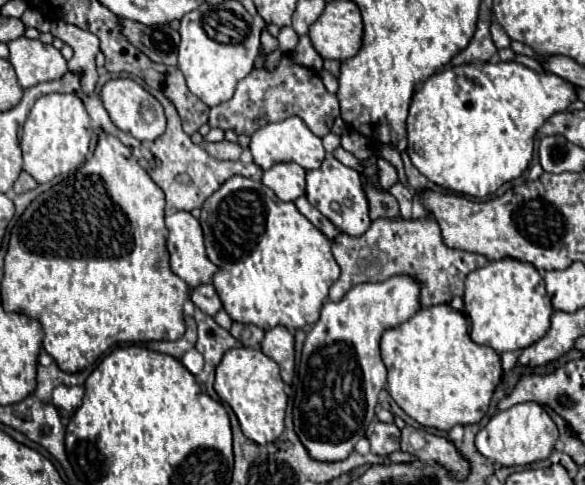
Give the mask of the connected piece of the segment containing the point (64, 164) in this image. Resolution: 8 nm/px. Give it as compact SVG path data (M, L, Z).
M47 94L37 98L21 136L23 170L29 172L39 184L77 170L89 152L89 128L91 118L77 94Z

